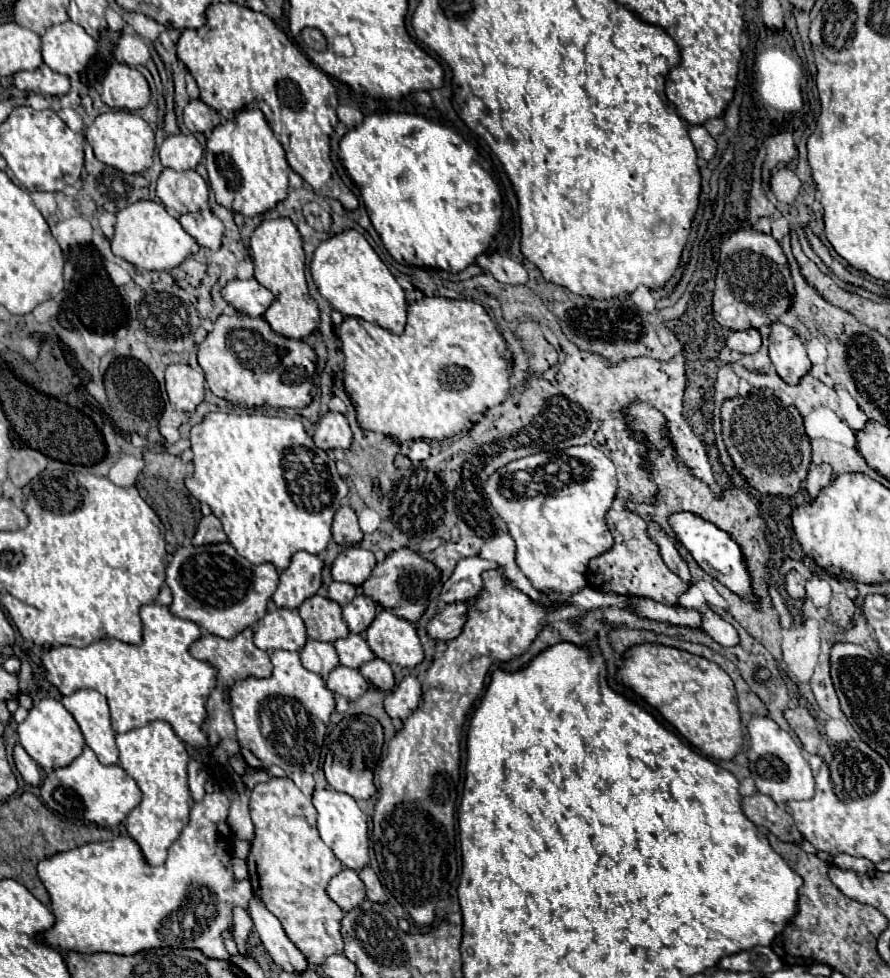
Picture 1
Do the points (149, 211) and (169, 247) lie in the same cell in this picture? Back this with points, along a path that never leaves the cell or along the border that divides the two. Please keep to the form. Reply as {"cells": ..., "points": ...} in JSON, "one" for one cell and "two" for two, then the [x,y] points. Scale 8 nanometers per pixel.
{"cells":"one","points":[[163,225]]}

